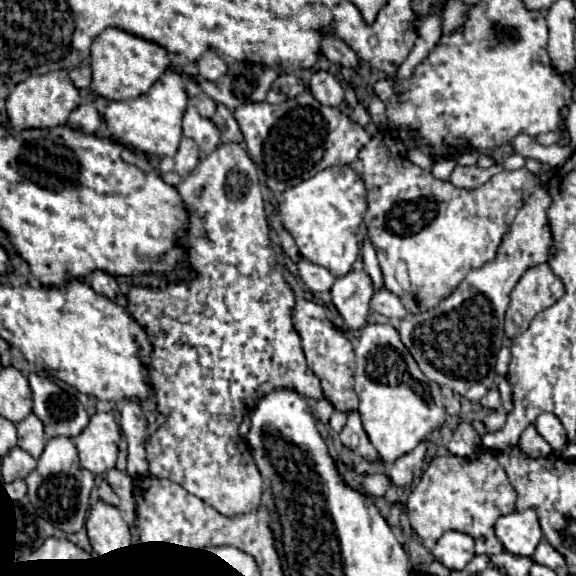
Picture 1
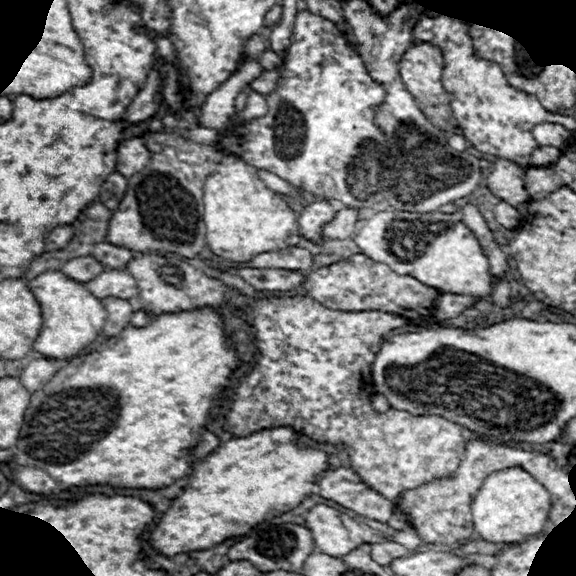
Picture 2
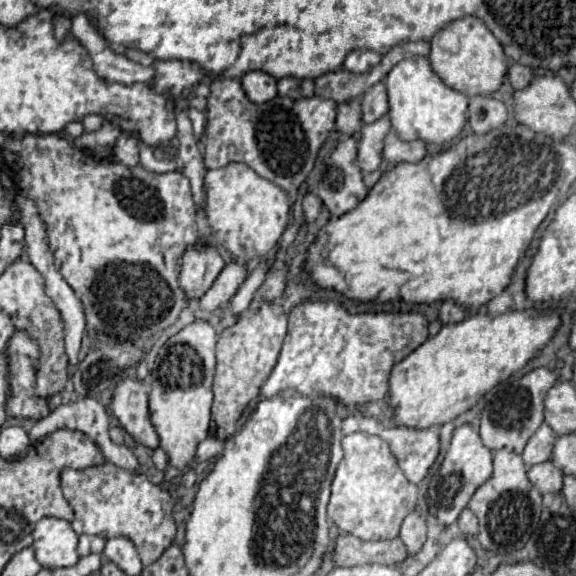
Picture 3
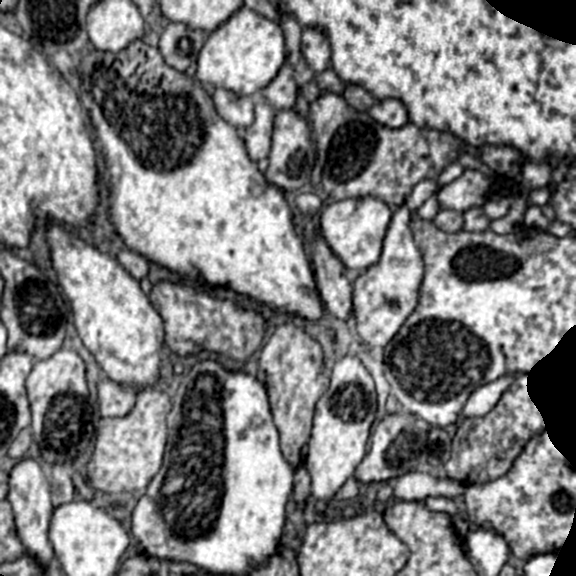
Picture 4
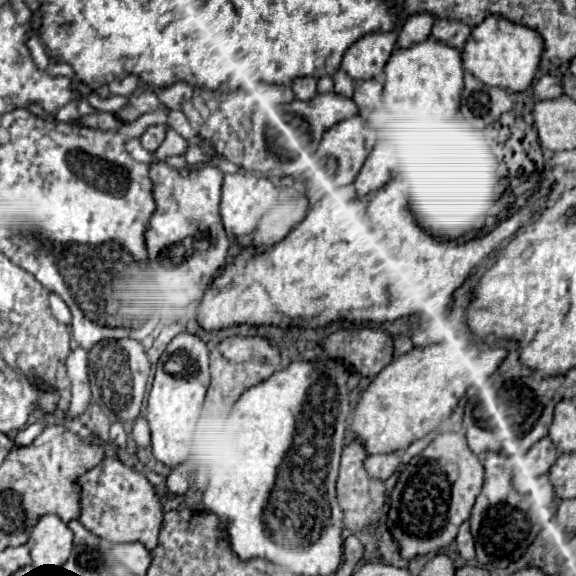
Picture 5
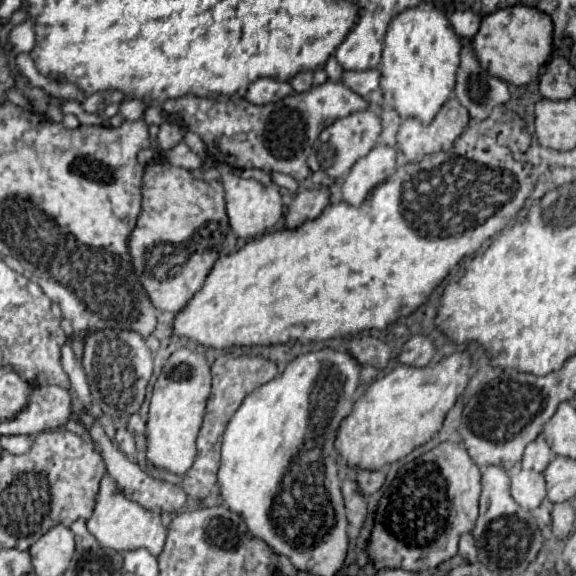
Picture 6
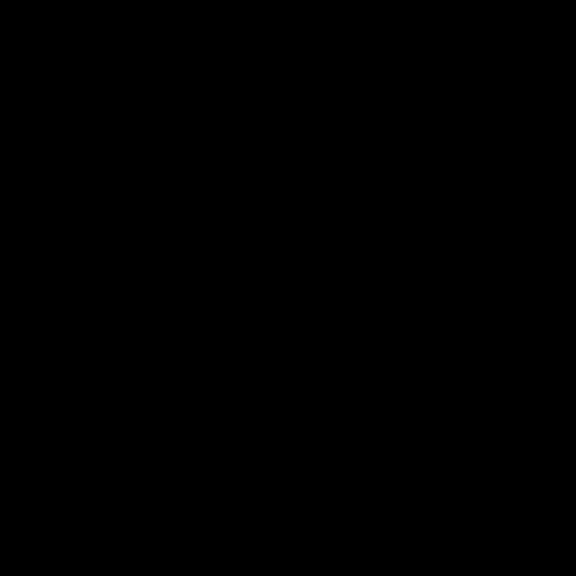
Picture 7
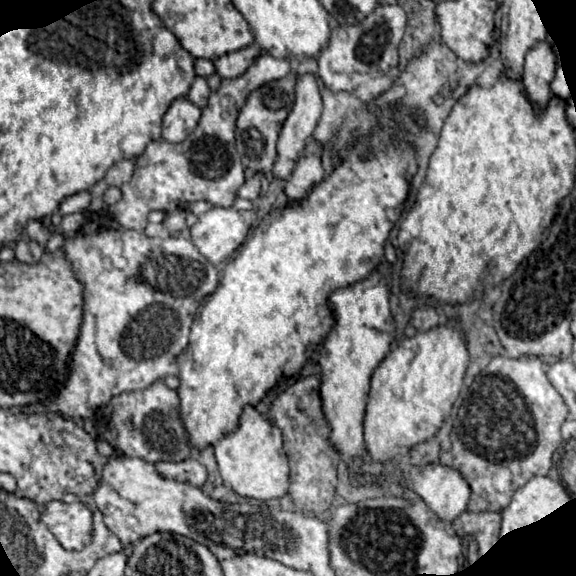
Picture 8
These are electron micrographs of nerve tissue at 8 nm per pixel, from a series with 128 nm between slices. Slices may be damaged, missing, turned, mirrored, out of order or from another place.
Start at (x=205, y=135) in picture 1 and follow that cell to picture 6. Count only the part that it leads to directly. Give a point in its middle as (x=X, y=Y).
(x=367, y=174)

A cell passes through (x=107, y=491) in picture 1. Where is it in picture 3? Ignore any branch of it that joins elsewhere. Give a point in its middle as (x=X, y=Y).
(x=467, y=523)

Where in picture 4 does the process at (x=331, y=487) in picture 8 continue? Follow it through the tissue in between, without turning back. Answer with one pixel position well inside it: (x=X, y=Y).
(x=293, y=361)

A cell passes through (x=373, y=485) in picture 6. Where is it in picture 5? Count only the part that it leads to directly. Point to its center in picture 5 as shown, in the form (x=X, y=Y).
(x=380, y=467)

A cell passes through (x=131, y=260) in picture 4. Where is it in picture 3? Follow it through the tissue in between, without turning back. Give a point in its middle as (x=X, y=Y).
(x=450, y=312)

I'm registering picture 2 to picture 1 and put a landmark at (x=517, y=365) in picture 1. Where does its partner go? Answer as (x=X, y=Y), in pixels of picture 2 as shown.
(x=471, y=131)

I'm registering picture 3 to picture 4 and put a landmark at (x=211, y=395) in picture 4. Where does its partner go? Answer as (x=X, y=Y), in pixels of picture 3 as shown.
(x=315, y=417)

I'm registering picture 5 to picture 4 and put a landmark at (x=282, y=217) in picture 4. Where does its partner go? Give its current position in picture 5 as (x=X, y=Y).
(x=318, y=220)

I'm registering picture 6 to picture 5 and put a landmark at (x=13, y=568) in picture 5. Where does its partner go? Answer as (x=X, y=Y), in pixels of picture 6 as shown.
(x=16, y=573)

